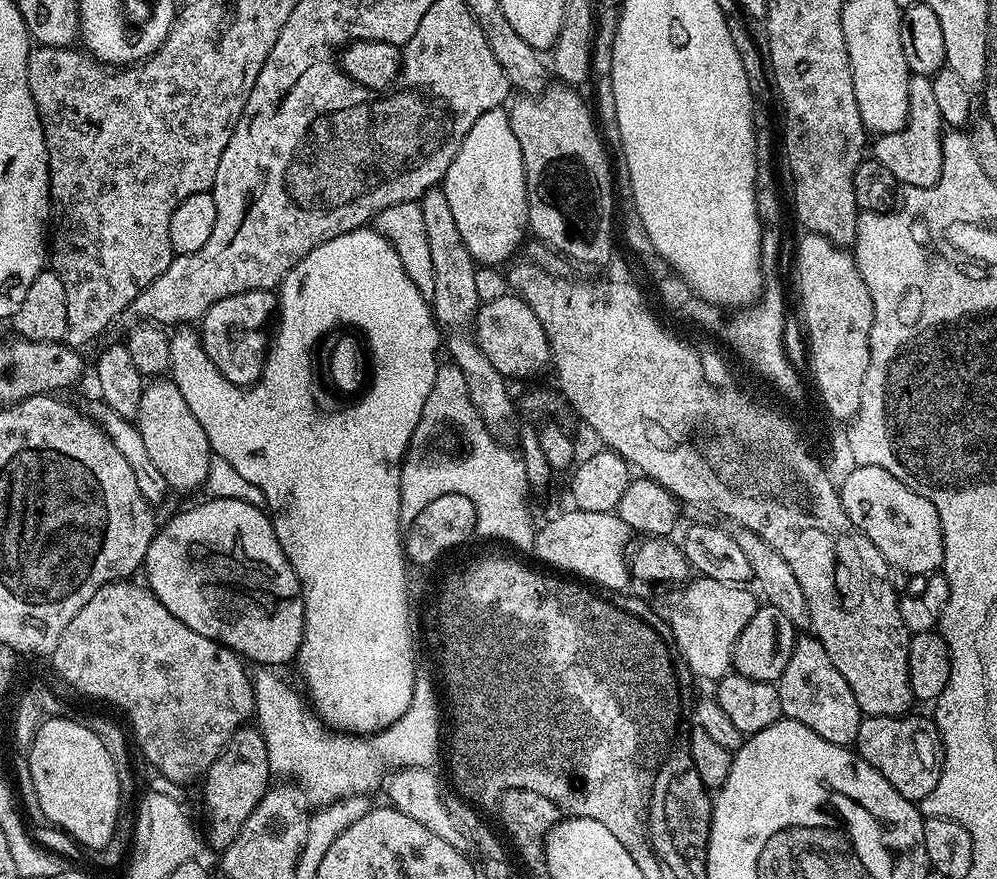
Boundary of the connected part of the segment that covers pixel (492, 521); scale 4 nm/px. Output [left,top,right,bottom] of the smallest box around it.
[399,362,536,553]

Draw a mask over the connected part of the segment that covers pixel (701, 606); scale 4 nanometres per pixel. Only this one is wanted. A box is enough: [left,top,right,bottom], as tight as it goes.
[670,575,758,682]

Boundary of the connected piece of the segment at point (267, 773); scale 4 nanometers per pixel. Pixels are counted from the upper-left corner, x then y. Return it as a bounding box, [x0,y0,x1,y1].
[202,726,273,850]

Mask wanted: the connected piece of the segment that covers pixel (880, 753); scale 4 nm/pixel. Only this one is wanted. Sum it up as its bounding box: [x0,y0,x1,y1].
[854,715,944,802]

